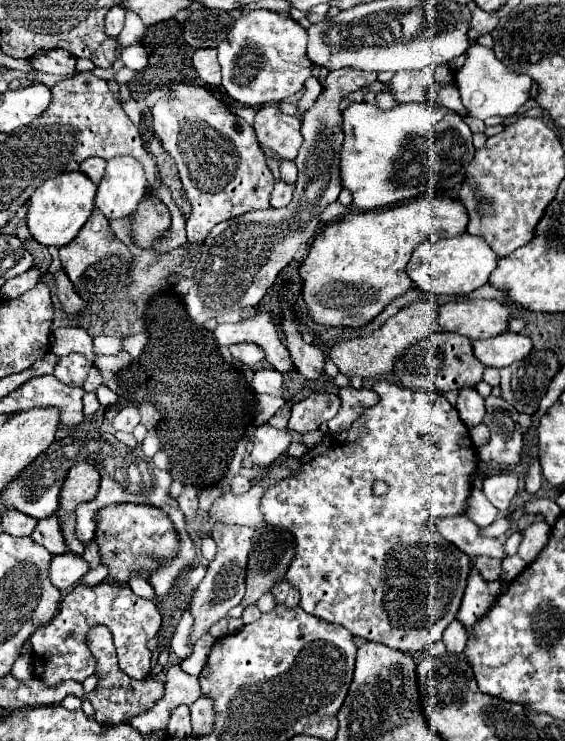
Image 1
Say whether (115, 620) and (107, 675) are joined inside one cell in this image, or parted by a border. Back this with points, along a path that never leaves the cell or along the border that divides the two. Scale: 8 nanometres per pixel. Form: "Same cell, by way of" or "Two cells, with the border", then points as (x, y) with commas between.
Two cells, with the border (94, 675), (96, 663), (90, 649), (85, 645), (85, 637), (92, 626), (104, 625), (112, 633), (120, 670), (136, 680), (147, 678)

